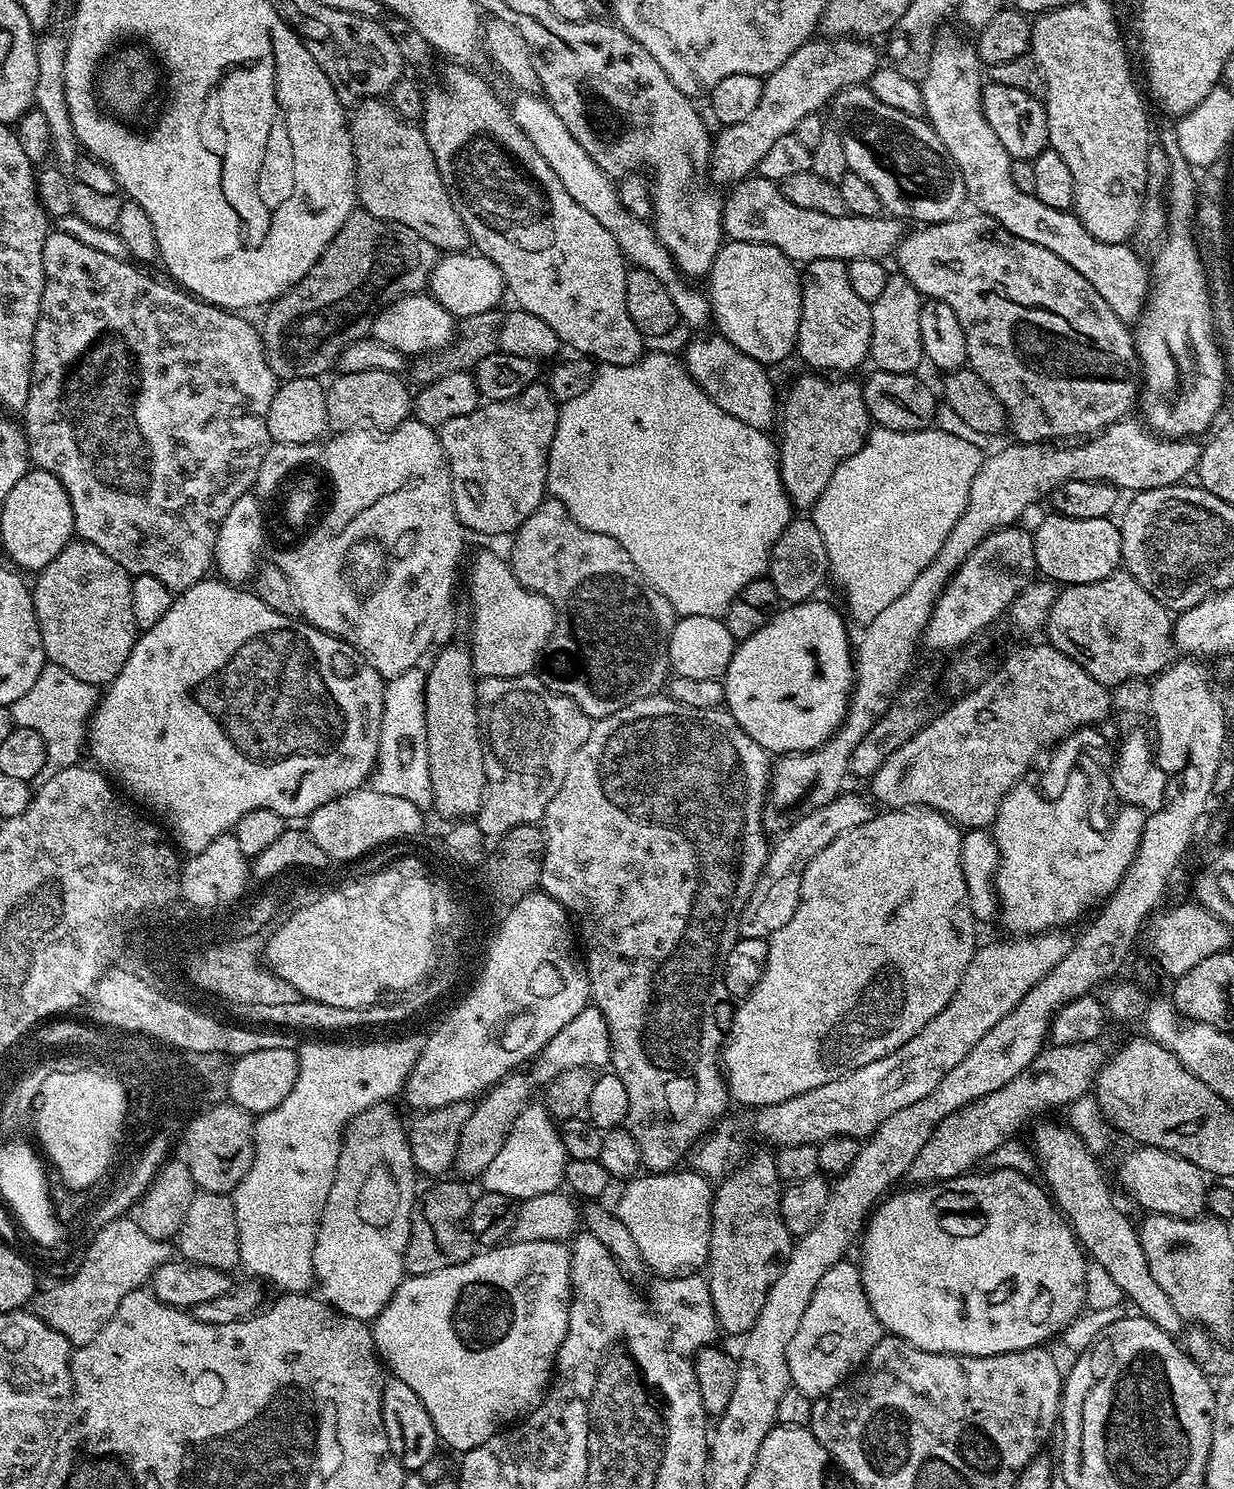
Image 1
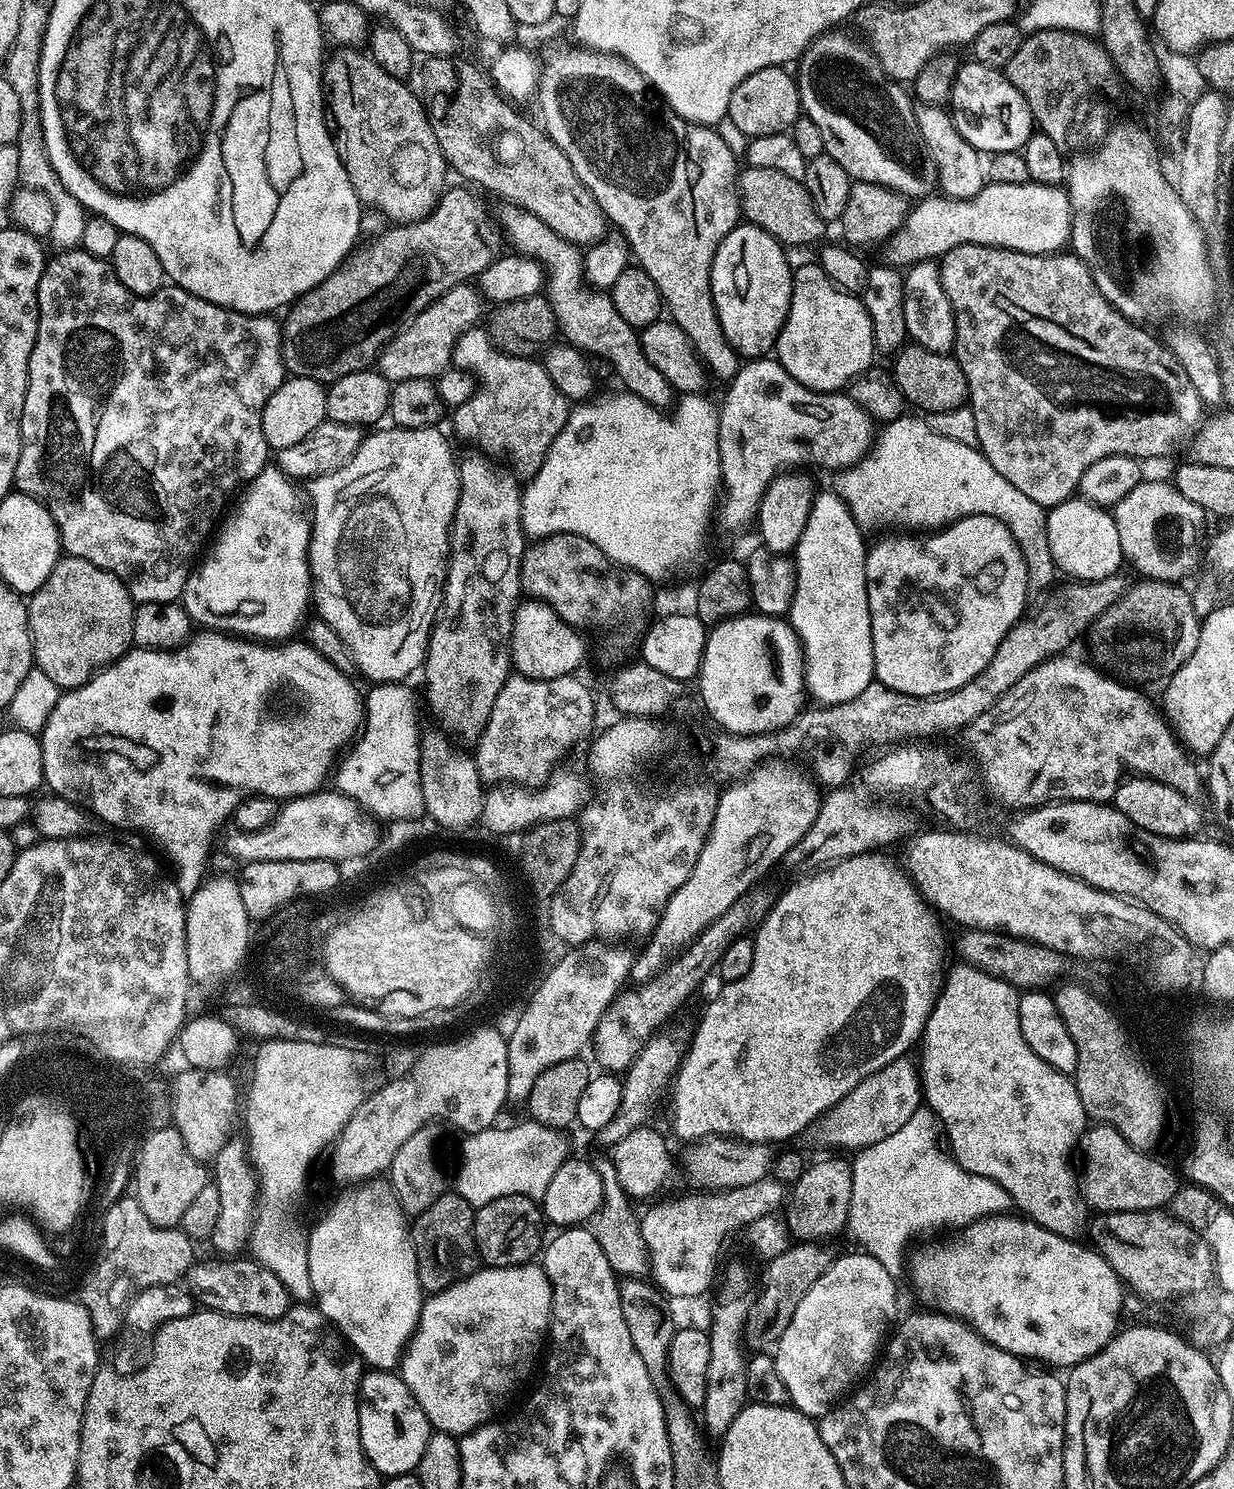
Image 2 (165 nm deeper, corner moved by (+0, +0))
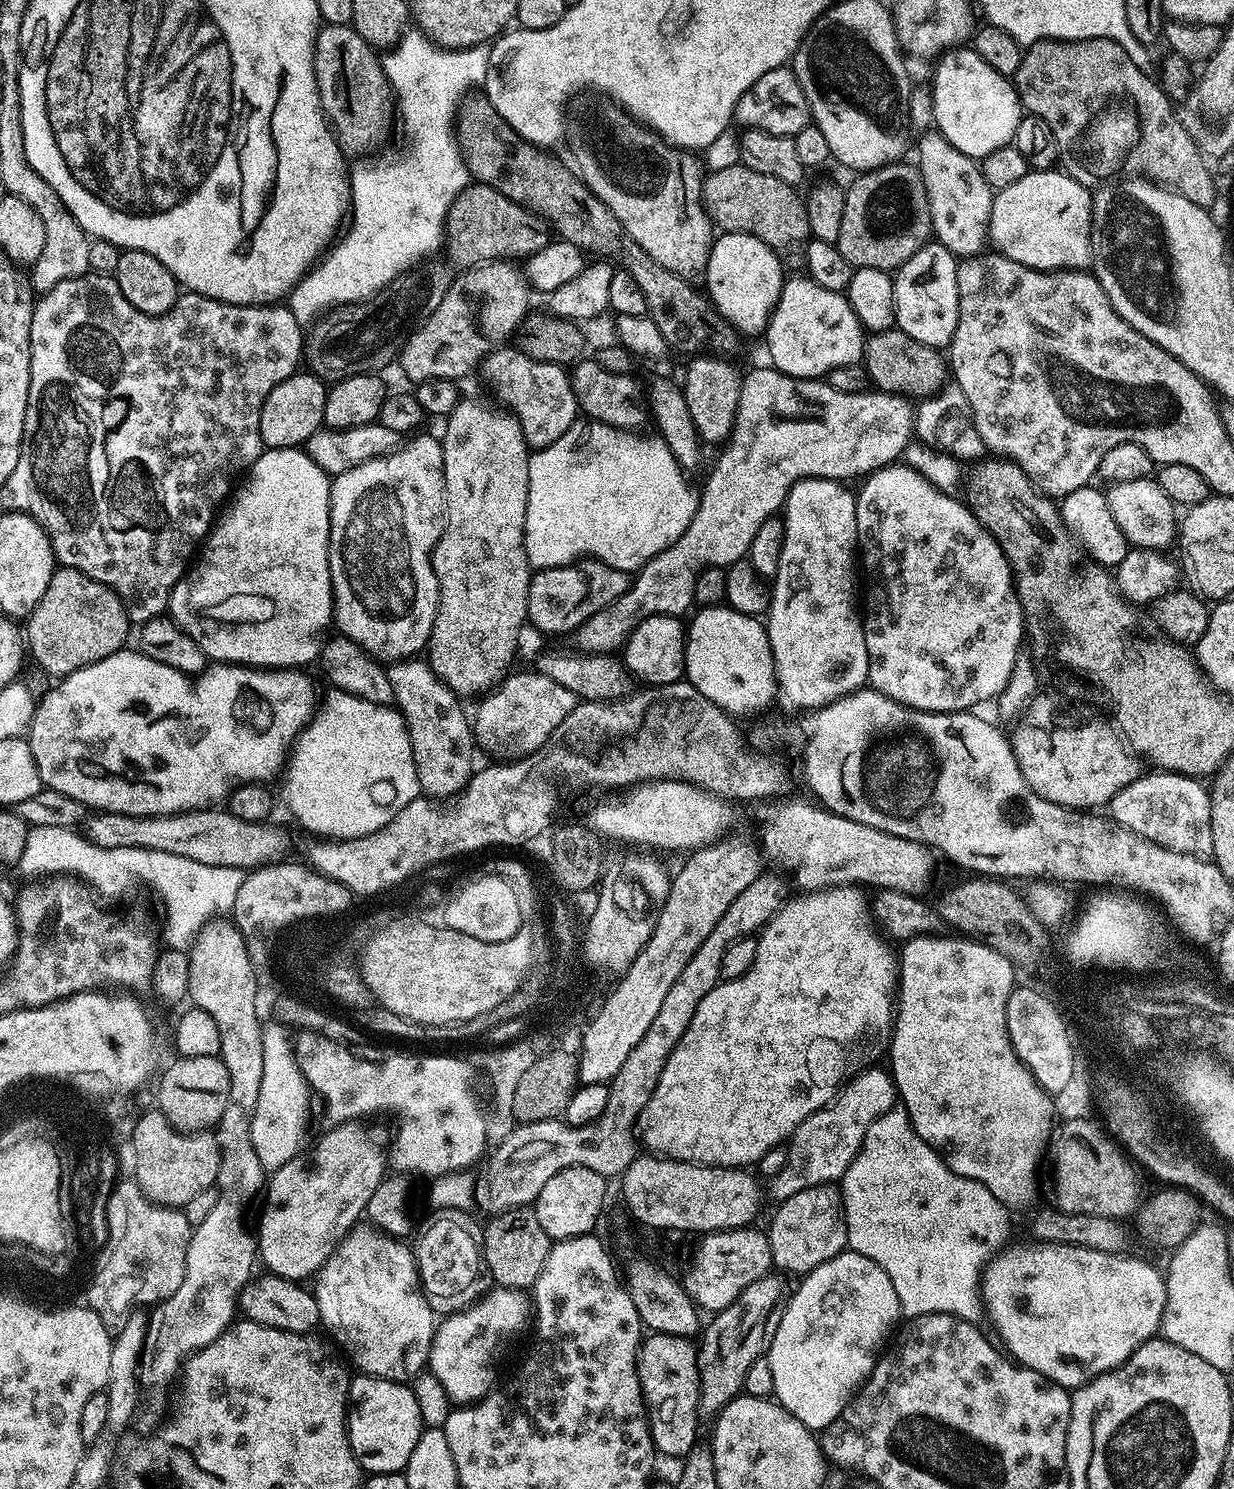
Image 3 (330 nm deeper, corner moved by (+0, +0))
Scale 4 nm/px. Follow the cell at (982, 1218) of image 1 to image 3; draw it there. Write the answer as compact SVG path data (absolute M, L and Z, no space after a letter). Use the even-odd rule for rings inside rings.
M1032 1242L1029 1248L1005 1247L1003 1251L992 1257L991 1263L985 1269L984 1283L982 1286L982 1304L986 1309L986 1316L992 1319L996 1332L1000 1335L999 1343L1010 1353L1013 1361L1019 1362L1023 1367L1032 1368L1038 1374L1042 1374L1047 1380L1053 1380L1066 1389L1075 1390L1088 1383L1096 1376L1109 1372L1111 1368L1117 1368L1138 1351L1140 1347L1153 1339L1160 1332L1160 1319L1164 1317L1166 1306L1165 1277L1152 1264L1139 1260L1136 1256L1124 1256L1120 1252L1103 1252L1102 1250L1090 1250L1082 1246L1070 1246L1069 1244L1046 1244Z

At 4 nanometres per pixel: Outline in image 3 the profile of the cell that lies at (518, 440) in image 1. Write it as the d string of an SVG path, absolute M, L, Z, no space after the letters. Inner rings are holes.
M501 346L487 357L487 368L501 396L499 399L518 418L529 449L550 446L550 442L562 438L562 434L576 423L578 405L572 389L572 377L561 365L538 362L516 346Z

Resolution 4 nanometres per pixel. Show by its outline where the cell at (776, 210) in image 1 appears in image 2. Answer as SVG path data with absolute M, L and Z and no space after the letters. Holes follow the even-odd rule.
M985 183L978 194L965 200L955 200L953 196L933 194L925 196L919 202L913 203L908 210L908 217L902 226L882 244L883 263L901 270L907 270L914 264L921 264L924 260L939 261L950 250L963 244L985 244L995 248L1009 248L1022 254L1038 254L1047 256L1061 251L1060 248L1069 243L1072 235L1072 211L1068 201L1067 191L1060 186L1046 186L1045 184L1019 184L1006 186L1005 184Z

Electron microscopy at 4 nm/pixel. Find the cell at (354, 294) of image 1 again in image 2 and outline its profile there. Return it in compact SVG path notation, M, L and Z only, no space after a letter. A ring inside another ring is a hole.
M451 187L441 191L440 199L435 201L434 207L429 211L428 215L422 217L421 220L416 220L412 224L388 226L388 229L386 229L381 236L374 237L369 244L361 243L359 246L353 248L352 251L348 253L347 258L345 258L321 284L314 286L306 295L300 296L295 300L291 307L287 309L286 315L288 315L288 317L283 317L282 327L280 329L280 349L282 350L282 358L284 359L285 373L294 376L309 376L321 382L331 382L351 372L363 372L371 369L373 365L377 363L381 348L383 348L388 341L395 338L402 329L408 327L408 323L412 321L419 312L426 310L426 306L433 304L440 296L445 296L456 284L463 284L471 281L473 278L479 277L480 273L485 272L489 264L497 259L498 251L496 252L496 247L499 246L501 237L498 235L498 228L494 223L493 217L491 220L491 218L484 213L484 208L480 205L479 198L475 196L475 194L477 195L475 191L469 190L467 187L464 187L465 189L450 188Z

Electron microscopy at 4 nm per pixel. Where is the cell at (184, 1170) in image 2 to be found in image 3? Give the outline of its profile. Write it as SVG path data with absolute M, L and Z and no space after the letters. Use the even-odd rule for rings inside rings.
M159 1110L141 1111L130 1139L132 1156L136 1159L136 1183L155 1204L183 1209L190 1198L213 1187L218 1178L224 1153L221 1141L211 1135L213 1133L208 1130L182 1132Z

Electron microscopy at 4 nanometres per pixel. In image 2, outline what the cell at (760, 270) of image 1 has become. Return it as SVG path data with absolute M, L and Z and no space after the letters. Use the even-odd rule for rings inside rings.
M741 222L718 246L712 263L712 297L718 314L718 322L722 322L722 334L730 342L737 354L744 358L764 358L776 347L776 339L780 337L782 326L790 310L792 297L793 265L788 265L785 245L775 240L766 230L755 224Z

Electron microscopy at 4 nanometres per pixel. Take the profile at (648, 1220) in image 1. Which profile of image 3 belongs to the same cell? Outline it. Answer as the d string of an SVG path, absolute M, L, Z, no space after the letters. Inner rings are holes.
M868 1068L865 1072L859 1072L841 1087L829 1104L822 1105L793 1130L786 1144L786 1166L782 1166L782 1170L770 1180L777 1201L790 1198L798 1194L798 1190L806 1190L810 1186L839 1182L846 1174L850 1162L854 1162L870 1126L874 1126L878 1118L897 1107L896 1083L885 1069L883 1072L880 1068Z

